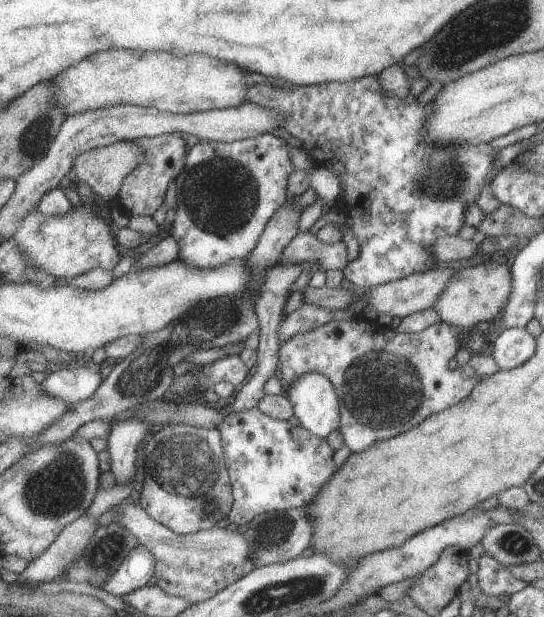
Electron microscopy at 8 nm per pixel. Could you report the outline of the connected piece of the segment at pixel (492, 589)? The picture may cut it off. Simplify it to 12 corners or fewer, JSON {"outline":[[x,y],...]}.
{"outline":[[484,552],[477,560],[478,590],[510,596],[527,585]]}

